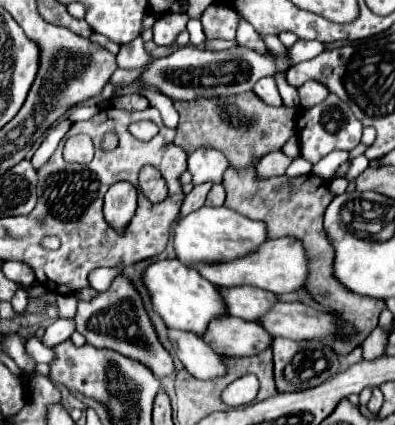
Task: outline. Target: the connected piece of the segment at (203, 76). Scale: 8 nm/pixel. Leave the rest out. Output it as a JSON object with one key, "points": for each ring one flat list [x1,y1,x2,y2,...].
{"points":[[137,36,133,42,127,42,125,46,121,46,117,54,117,64,119,68,145,68,139,82,145,86,157,88,171,100,195,100,199,96,219,98,219,96,249,92,253,90,255,82,259,82,261,78,287,72,291,68,291,58,289,58,289,52,275,54,269,50,267,54,261,54,257,50,243,48,243,46,219,50,219,52,187,46,165,58,151,58,143,48,141,36]]}

